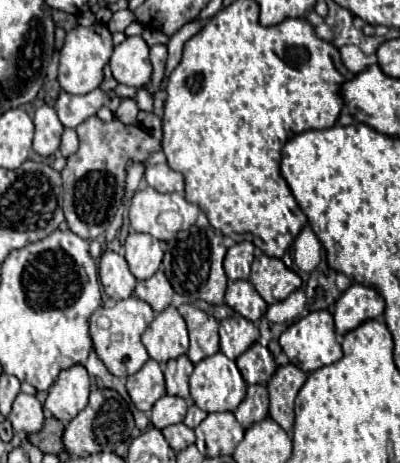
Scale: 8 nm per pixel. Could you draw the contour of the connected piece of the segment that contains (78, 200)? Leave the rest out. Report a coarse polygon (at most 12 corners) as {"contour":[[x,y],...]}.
{"contour":[[89,117],[67,159],[69,229],[105,235],[127,187],[127,163],[161,151],[141,125]]}

